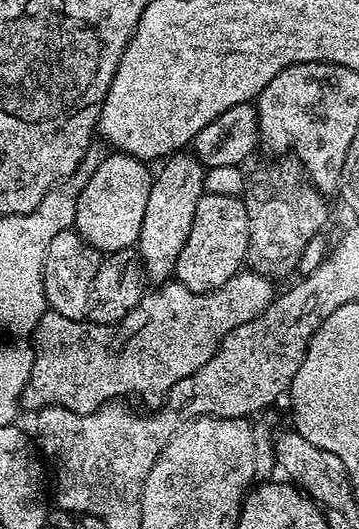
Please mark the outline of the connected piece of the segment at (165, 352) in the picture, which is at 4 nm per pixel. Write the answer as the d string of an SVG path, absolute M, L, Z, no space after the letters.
M241 269L233 277L229 277L229 281L225 281L225 285L221 285L221 289L213 289L205 293L193 293L189 289L185 289L185 285L181 285L177 281L168 281L155 292L144 294L143 300L133 308L131 312L124 317L120 323L110 323L109 325L101 325L100 323L87 322L82 319L70 319L69 317L61 317L61 313L53 310L48 310L39 319L39 324L35 326L33 341L35 344L35 359L36 366L34 369L33 380L29 382L28 387L23 393L22 402L24 406L31 407L30 409L40 407L64 407L70 411L76 411L82 415L88 415L94 411L98 411L101 407L106 407L112 401L119 401L122 395L140 395L147 403L158 404L161 397L166 396L171 390L172 385L177 381L194 373L201 365L205 365L205 361L209 361L209 357L215 355L216 349L219 347L219 342L227 336L237 325L244 324L253 317L260 315L269 304L274 301L277 294L277 288L274 287L272 280L268 276L259 274L252 269Z

